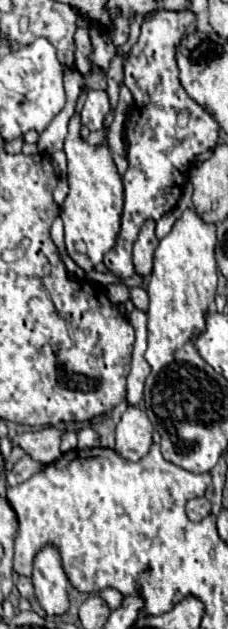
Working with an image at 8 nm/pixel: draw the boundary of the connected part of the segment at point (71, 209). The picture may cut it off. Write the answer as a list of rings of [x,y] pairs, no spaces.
[[[74,113],[69,120],[69,134],[65,138],[65,154],[67,154],[67,182],[69,194],[61,206],[61,218],[65,224],[65,248],[69,258],[81,266],[85,272],[93,270],[103,256],[113,248],[123,212],[123,182],[117,174],[115,162],[111,158],[111,150],[107,144],[85,144],[81,140],[81,119]]]

